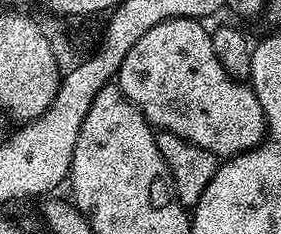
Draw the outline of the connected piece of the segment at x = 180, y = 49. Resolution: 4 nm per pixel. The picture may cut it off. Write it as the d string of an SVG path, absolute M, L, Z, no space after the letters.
M192 17L160 21L147 31L147 35L143 35L143 39L139 39L139 43L135 43L135 47L131 47L131 51L127 51L127 59L123 59L123 67L115 81L127 100L160 132L179 135L179 139L187 139L195 147L211 151L219 159L228 159L251 151L265 140L265 116L253 88L230 77L223 63L215 59L212 32L201 25L204 24Z

